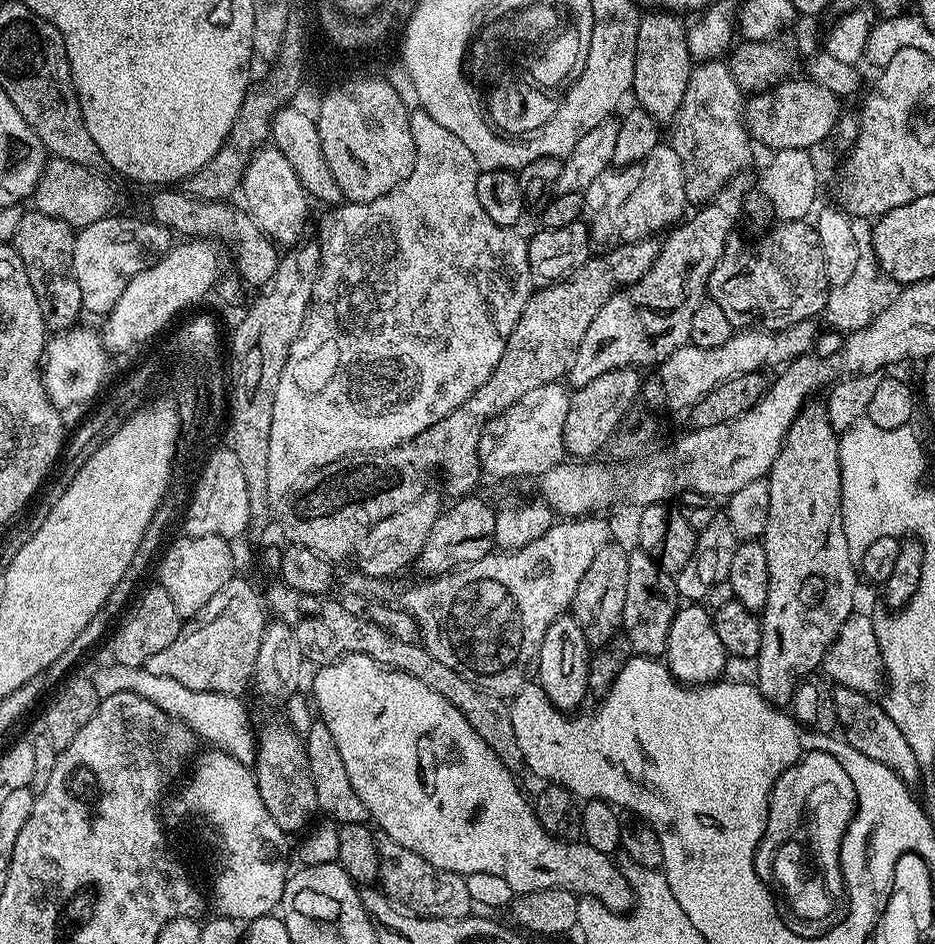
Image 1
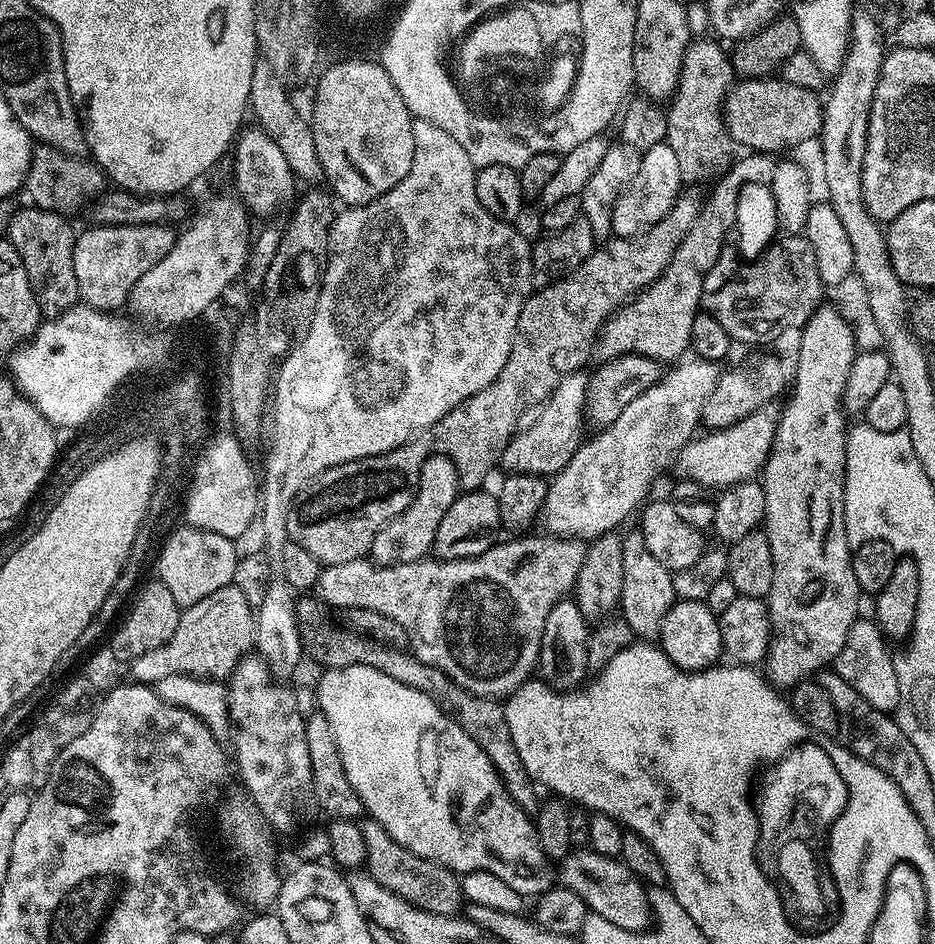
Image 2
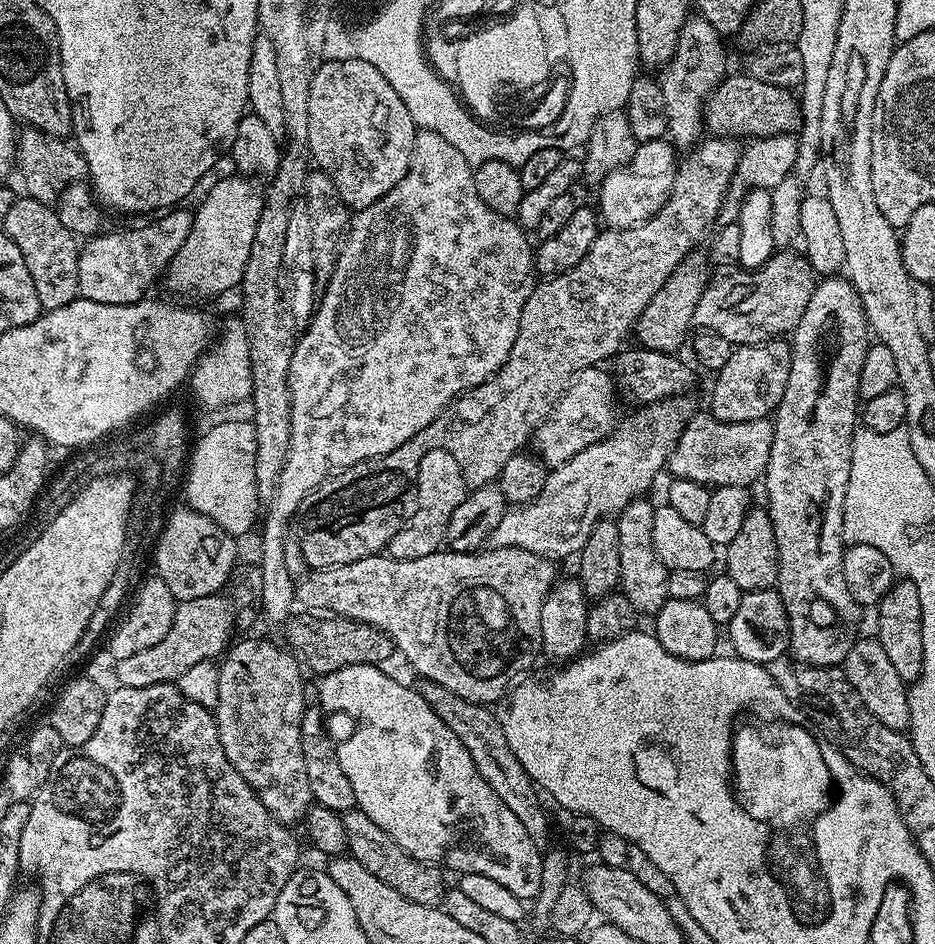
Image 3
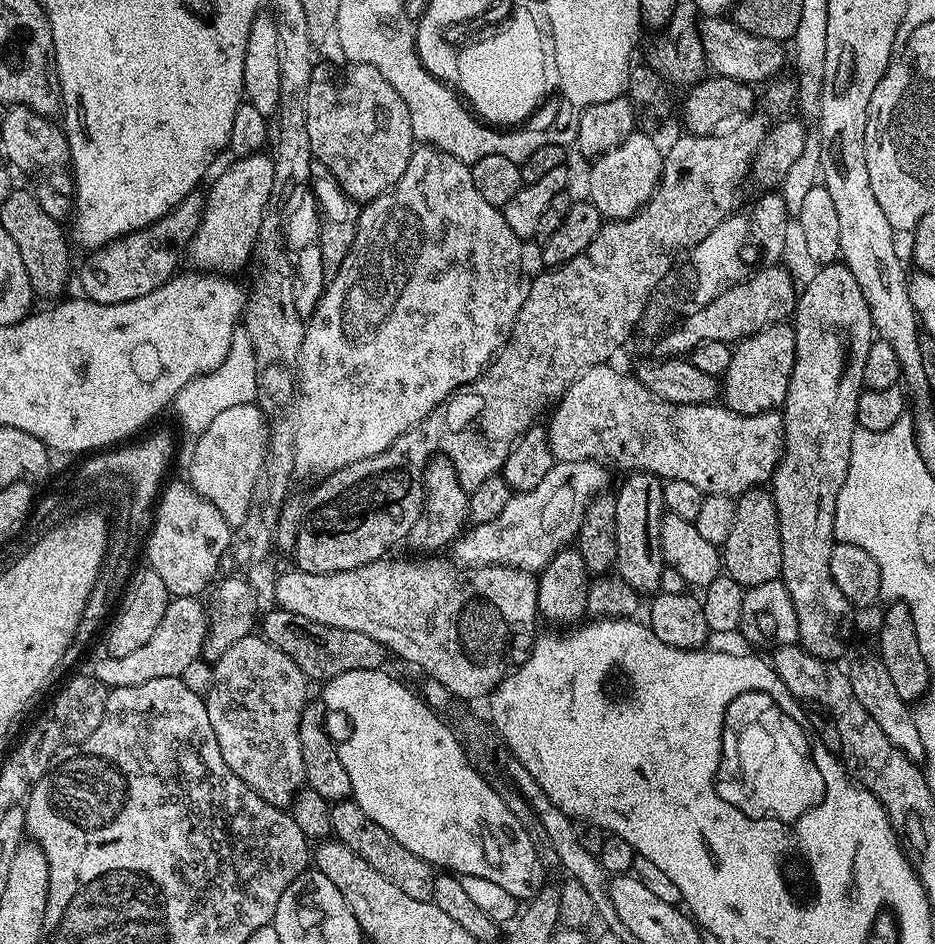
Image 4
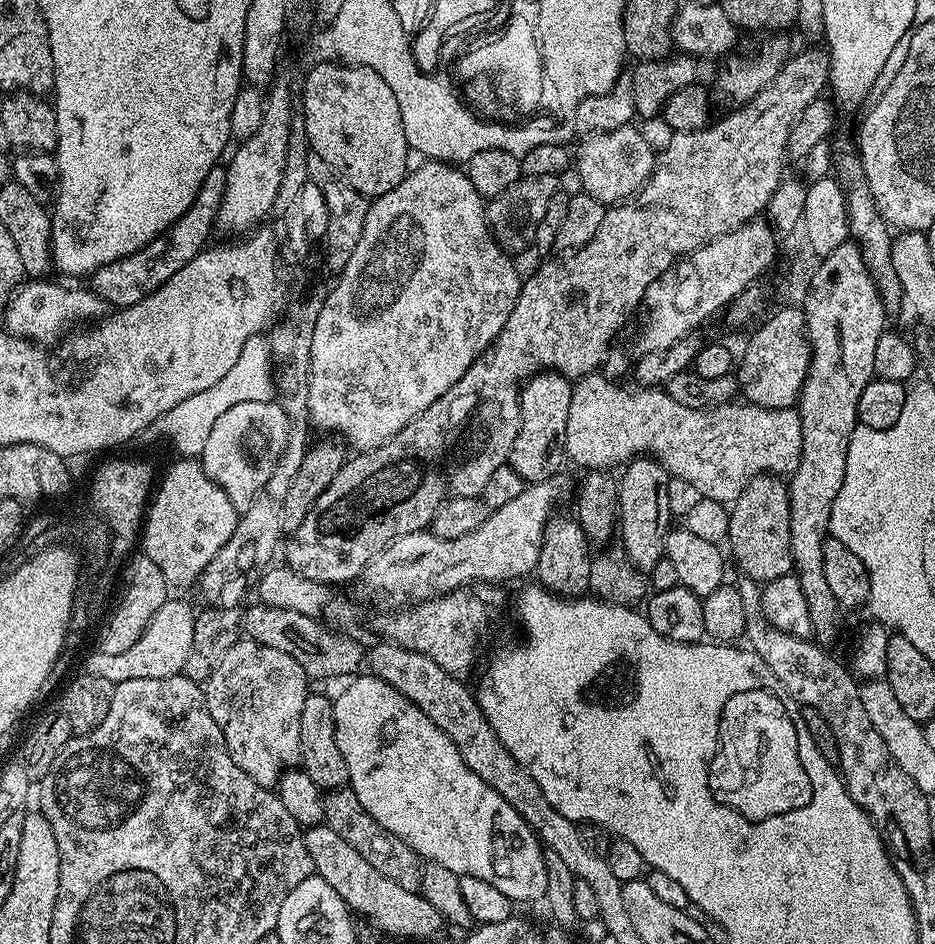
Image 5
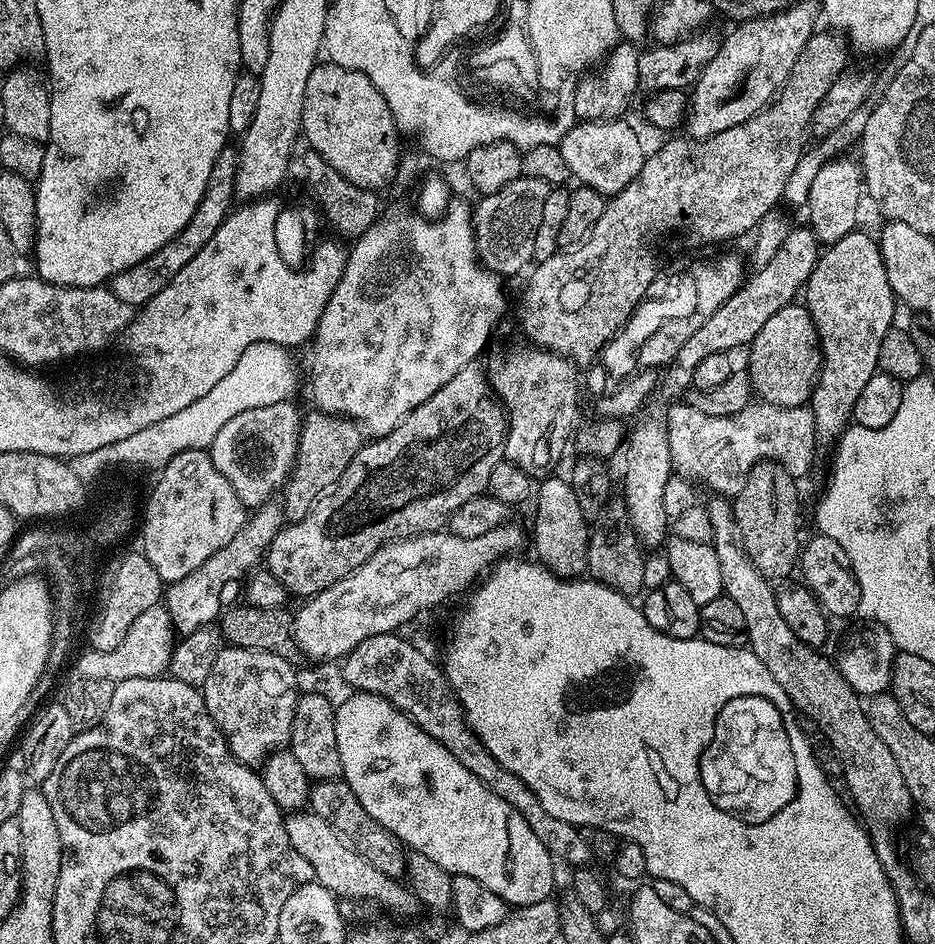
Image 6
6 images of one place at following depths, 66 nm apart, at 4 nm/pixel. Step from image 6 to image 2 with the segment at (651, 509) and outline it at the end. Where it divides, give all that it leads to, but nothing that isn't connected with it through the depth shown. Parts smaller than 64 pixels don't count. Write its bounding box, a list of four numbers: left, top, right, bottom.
[619,530,678,642]

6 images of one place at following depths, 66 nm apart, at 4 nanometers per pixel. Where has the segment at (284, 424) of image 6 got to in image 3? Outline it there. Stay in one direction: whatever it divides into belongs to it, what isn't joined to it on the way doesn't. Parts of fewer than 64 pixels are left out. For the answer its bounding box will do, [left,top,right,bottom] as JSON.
[182,419,262,538]

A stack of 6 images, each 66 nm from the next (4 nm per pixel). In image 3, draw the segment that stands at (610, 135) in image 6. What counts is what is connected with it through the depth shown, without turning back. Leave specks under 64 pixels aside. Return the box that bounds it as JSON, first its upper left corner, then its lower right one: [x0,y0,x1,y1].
[598,139,678,230]

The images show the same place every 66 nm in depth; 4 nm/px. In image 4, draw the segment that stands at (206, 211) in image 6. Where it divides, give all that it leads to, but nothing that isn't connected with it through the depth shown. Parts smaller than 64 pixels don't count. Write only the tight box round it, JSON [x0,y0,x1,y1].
[78,191,204,304]

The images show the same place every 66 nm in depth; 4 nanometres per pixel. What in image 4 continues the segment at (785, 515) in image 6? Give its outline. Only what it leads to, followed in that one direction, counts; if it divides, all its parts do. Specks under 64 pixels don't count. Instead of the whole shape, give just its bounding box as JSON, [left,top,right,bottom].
[722,487,782,590]

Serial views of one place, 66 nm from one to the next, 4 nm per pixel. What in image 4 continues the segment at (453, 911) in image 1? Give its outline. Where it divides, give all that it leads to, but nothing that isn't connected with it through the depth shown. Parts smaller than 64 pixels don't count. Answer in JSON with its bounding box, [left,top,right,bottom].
[330,798,434,900]

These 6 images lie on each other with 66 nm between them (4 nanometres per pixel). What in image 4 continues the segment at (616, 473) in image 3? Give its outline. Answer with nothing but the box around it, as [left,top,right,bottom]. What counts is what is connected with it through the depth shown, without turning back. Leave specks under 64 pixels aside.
[451,460,609,574]

